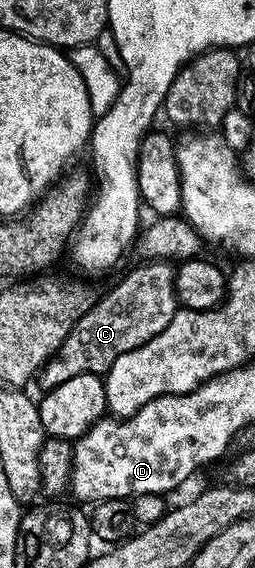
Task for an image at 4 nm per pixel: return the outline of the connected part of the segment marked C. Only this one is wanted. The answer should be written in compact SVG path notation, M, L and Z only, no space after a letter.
M146 261L140 265L107 294L105 292L98 303L74 324L65 342L47 361L37 378L44 391L51 391L78 374L106 375L121 354L151 341L172 321L179 310L174 265L170 261Z

